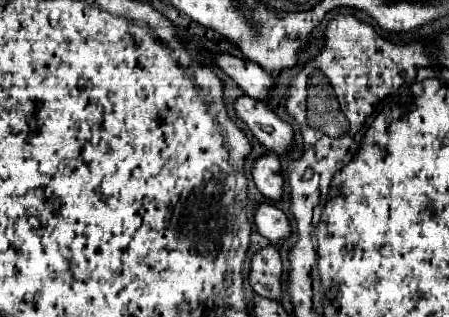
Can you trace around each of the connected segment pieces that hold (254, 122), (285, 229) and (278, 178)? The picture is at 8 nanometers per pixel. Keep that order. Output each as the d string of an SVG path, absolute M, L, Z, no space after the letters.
M241 96L235 100L235 114L239 120L247 124L251 134L267 148L277 154L283 154L293 144L293 130L287 122L283 122L273 110L269 110L263 102Z
M259 202L255 206L253 220L255 220L257 232L271 242L283 242L291 232L285 214L269 202Z
M267 152L267 154L261 154L259 158L255 158L255 162L251 166L251 176L263 196L267 196L271 200L281 198L283 176L281 176L277 154Z

